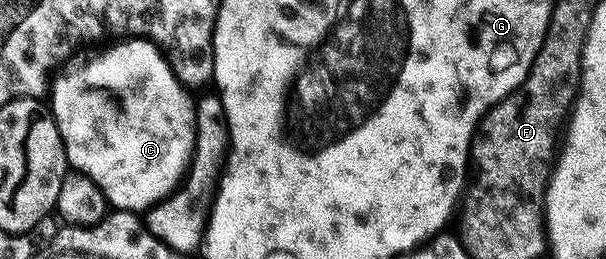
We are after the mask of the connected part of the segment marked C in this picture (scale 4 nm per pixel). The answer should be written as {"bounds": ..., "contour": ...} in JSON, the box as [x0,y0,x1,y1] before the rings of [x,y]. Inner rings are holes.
{"bounds":[49,38,195,214],"contour":[[[123,38],[112,44],[115,45],[97,53],[92,60],[87,60],[76,68],[65,69],[56,80],[54,77],[49,84],[49,107],[51,117],[57,122],[57,130],[63,139],[68,165],[76,172],[85,173],[102,190],[112,209],[143,214],[148,208],[166,199],[184,179],[183,171],[188,171],[191,154],[195,151],[195,100],[192,93],[184,88],[182,82],[173,74],[171,63],[163,55],[158,44],[146,38]]]}

